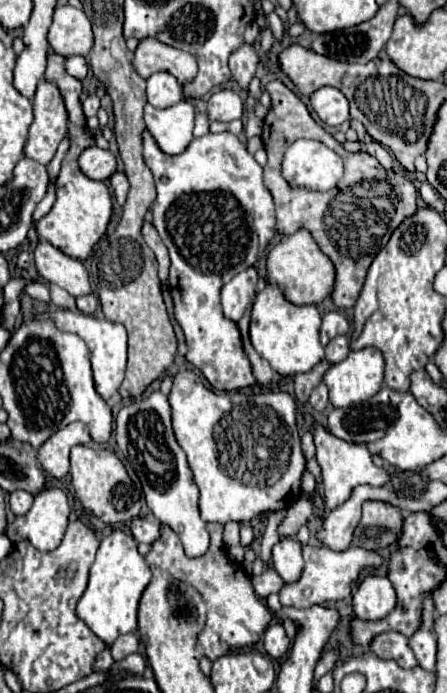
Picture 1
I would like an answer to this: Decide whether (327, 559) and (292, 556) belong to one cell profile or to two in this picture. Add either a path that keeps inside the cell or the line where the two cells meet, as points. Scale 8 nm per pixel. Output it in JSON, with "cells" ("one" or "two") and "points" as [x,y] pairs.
{"cells":"two","points":[[285,583],[294,583],[296,582],[296,580],[300,579],[305,564],[305,559],[303,559],[303,545]]}

